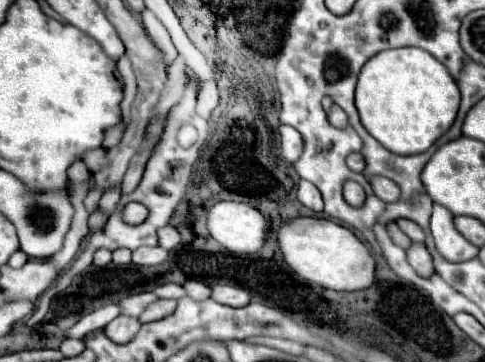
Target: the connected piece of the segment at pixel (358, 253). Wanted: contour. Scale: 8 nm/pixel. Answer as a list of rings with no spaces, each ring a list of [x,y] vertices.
[[[314,217],[286,219],[276,231],[276,239],[288,269],[310,283],[334,291],[358,291],[370,287],[374,281],[374,259],[370,251],[350,229],[334,221]]]

